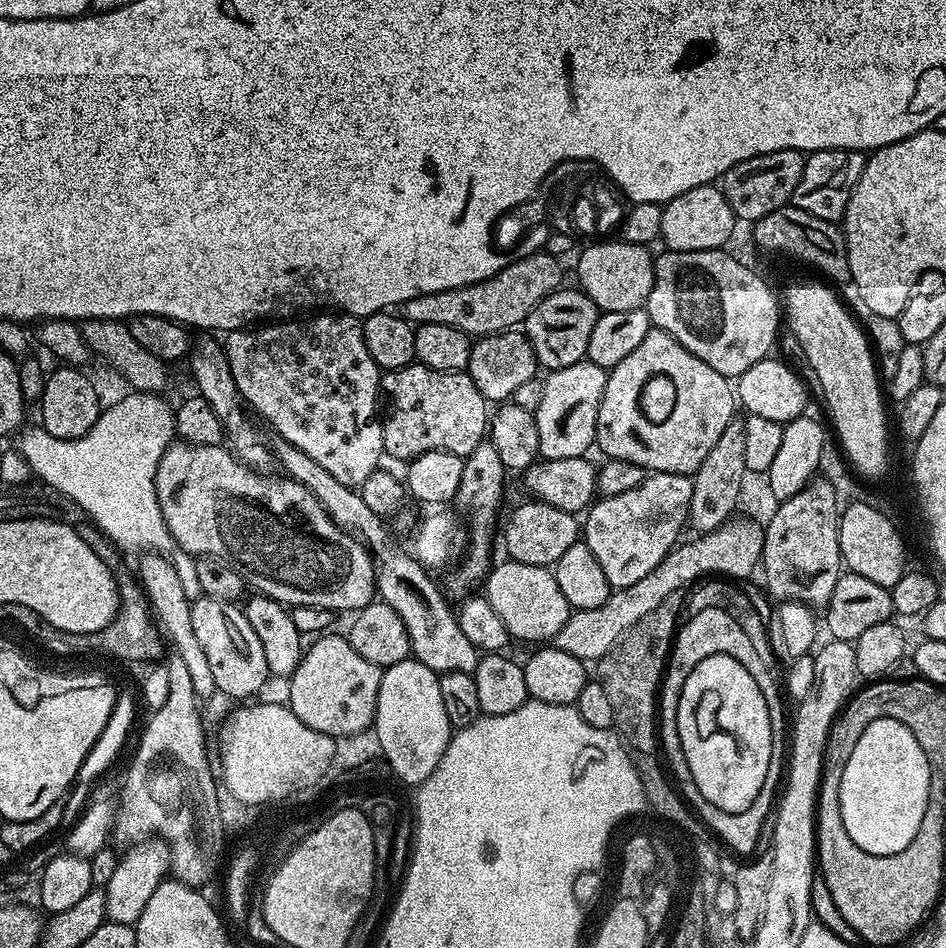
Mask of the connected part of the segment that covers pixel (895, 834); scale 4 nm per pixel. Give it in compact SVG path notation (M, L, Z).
M889 716L878 718L867 726L861 738L855 743L849 761L846 762L840 783L840 809L842 822L846 822L846 830L850 838L866 850L866 854L898 854L914 842L914 834L918 834L918 826L922 826L922 818L927 808L930 794L930 766L922 746L918 746L918 738L910 734L910 730L902 722Z

